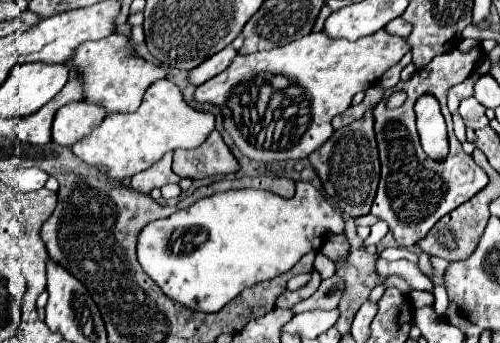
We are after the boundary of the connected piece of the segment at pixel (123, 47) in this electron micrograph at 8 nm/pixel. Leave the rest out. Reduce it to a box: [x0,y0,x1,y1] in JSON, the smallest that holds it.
[65,33,167,113]

